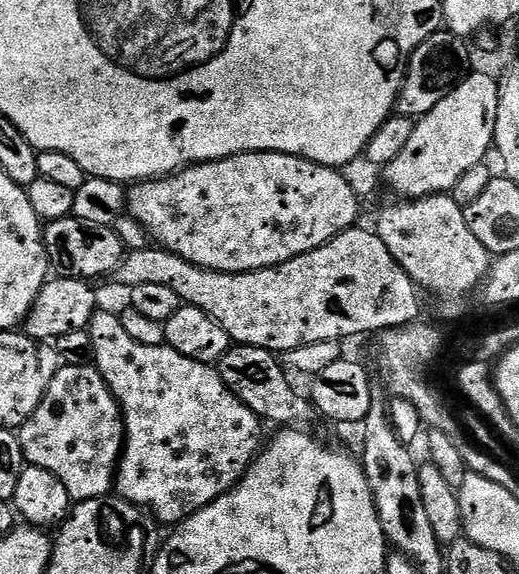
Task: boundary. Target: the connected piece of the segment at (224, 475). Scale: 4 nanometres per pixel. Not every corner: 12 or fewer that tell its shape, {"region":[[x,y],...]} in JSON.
{"region":[[86,330],[120,401],[115,495],[175,526],[260,455],[262,421],[203,364]]}

